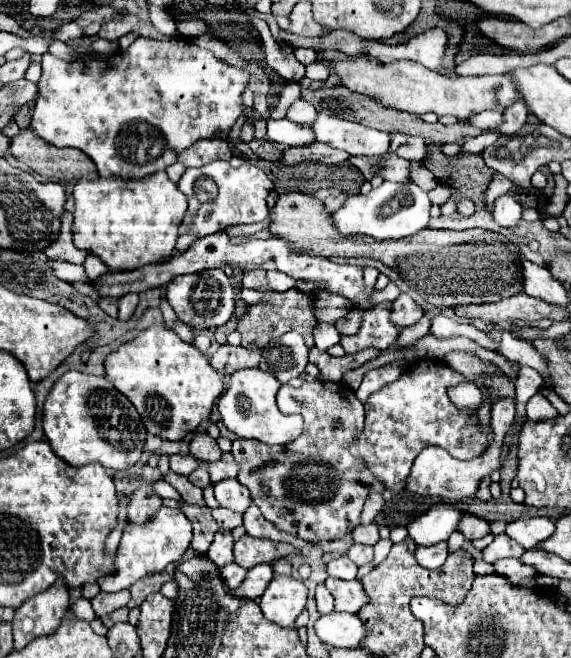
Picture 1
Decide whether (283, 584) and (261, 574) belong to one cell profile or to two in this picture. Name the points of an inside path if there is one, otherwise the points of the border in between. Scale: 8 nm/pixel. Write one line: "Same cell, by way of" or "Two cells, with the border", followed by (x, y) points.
Two cells, with the border (258, 601), (259, 598), (264, 594), (266, 587), (268, 587), (268, 585), (270, 584), (270, 581), (272, 581), (272, 579), (275, 576)

